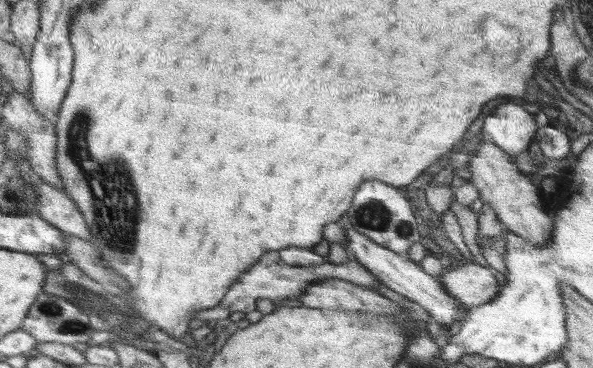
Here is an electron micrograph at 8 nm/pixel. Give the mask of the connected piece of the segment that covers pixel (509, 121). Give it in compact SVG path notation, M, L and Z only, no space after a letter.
M506 103L484 118L483 132L504 151L519 155L530 146L536 123L524 107Z

